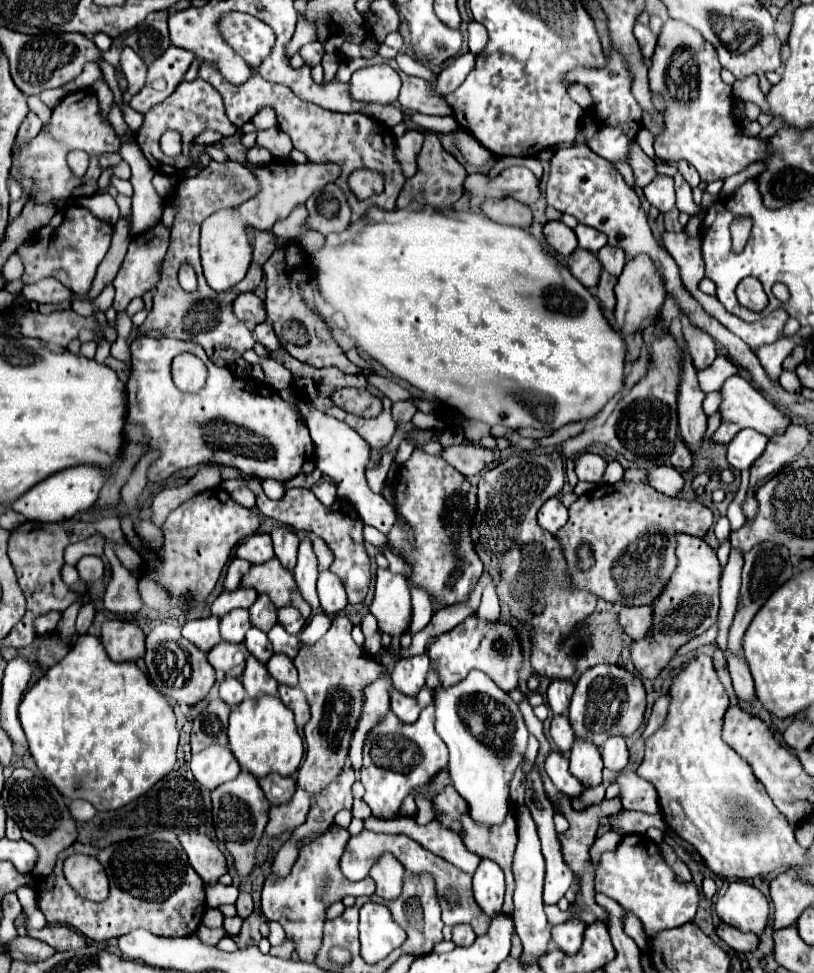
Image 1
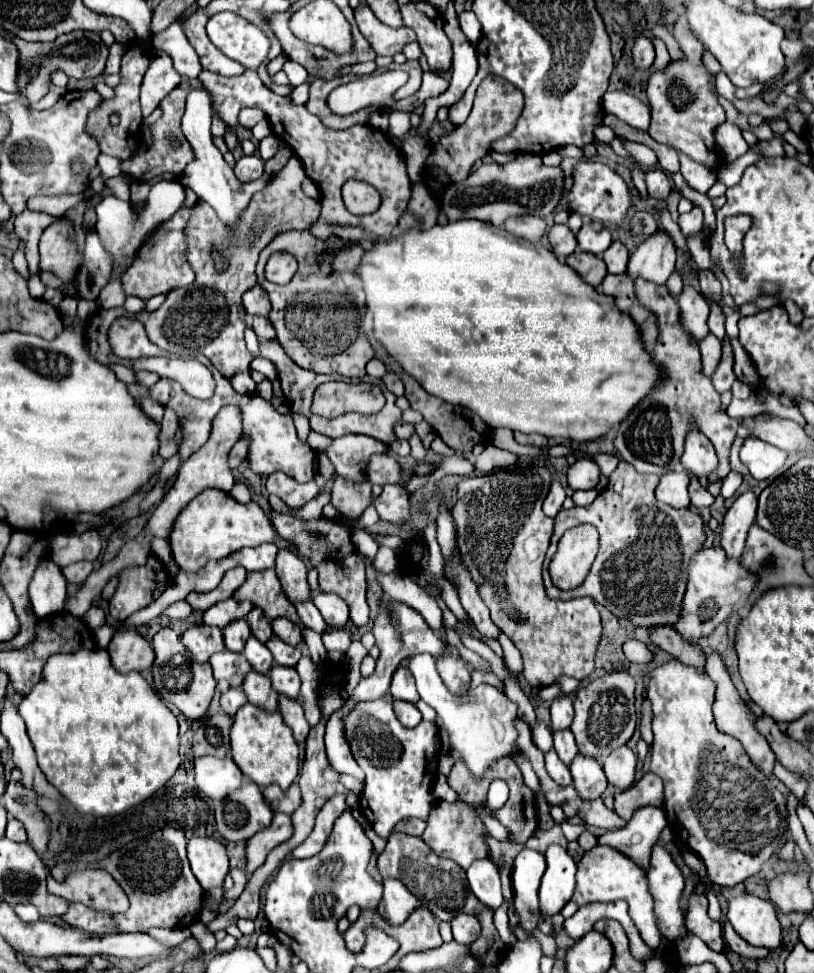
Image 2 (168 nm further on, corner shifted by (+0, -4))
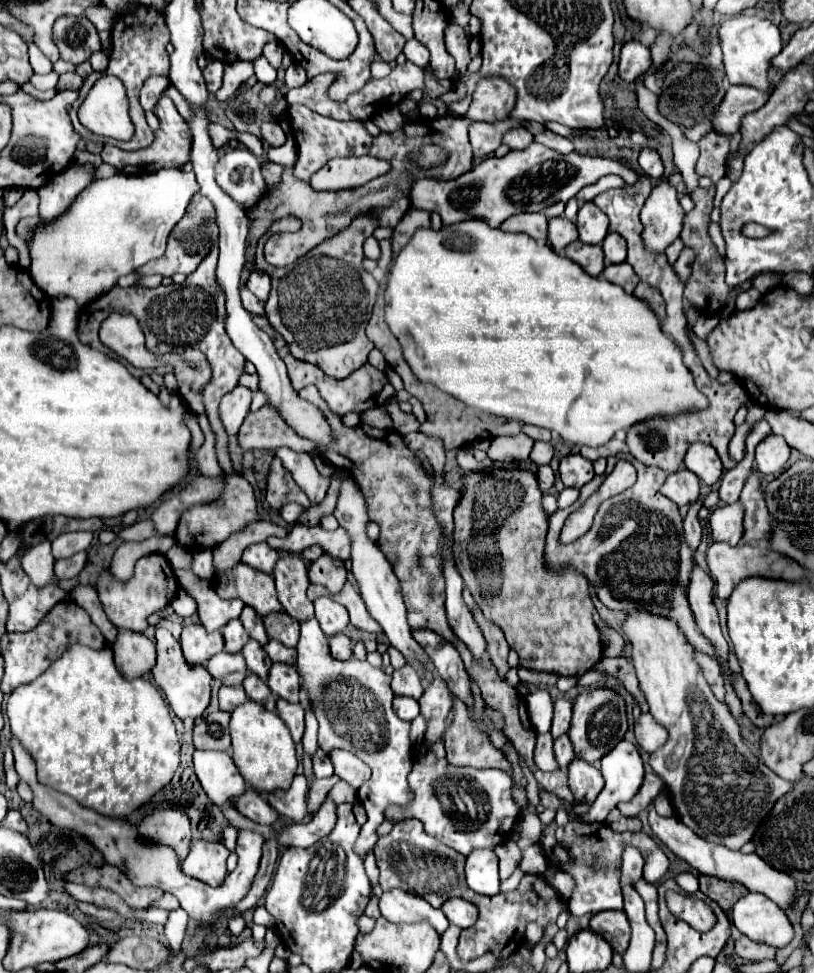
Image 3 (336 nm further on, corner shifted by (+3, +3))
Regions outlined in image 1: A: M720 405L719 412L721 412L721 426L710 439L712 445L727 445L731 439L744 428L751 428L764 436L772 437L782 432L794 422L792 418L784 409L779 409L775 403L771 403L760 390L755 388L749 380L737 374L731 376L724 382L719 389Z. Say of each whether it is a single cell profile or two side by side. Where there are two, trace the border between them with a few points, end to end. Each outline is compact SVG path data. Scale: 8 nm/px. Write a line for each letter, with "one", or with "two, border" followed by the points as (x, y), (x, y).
A: one

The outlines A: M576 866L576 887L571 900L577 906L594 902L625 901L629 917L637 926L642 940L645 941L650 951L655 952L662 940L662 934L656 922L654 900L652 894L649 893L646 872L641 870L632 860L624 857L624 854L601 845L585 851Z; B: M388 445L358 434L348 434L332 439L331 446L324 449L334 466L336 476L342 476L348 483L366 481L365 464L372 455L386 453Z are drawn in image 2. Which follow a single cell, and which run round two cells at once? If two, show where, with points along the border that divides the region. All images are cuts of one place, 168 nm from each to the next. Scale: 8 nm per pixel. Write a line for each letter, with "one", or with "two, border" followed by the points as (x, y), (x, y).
A: one
B: one

